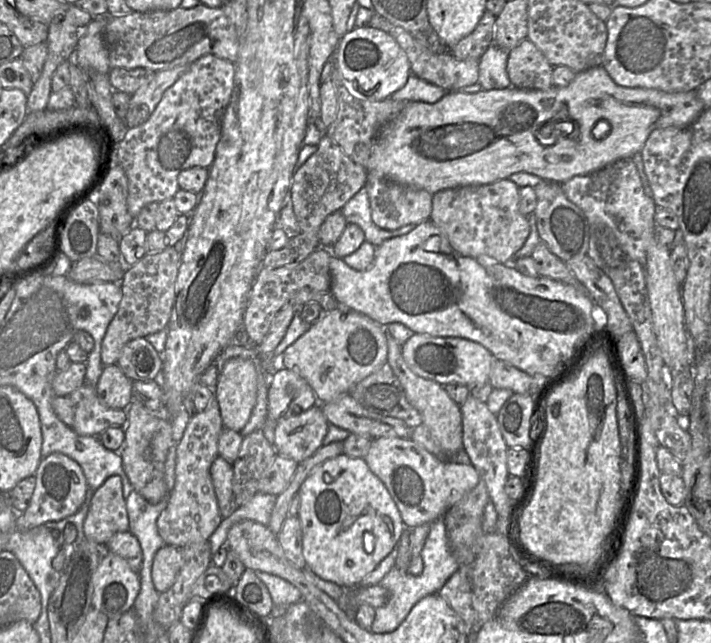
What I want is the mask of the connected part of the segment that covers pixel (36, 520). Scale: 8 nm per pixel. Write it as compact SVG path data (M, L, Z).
M52 453L42 458L34 474L36 485L27 509L18 513L16 526L29 530L50 521L59 521L78 511L84 503L88 484L77 462L62 453Z

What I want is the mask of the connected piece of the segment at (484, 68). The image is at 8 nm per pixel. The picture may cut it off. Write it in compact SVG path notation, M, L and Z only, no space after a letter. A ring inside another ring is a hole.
M493 43L481 56L477 82L483 90L505 89L512 86L507 74L508 52Z

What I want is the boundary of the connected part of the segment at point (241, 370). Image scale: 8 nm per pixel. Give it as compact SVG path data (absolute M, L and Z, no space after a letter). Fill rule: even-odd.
M235 357L225 363L215 388L224 428L240 432L247 424L256 404L257 380L252 361Z

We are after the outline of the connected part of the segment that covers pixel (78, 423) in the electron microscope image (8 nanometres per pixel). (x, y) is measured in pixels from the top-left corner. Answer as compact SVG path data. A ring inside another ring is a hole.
M85 383L68 396L74 409L71 428L80 436L99 436L109 427L125 428L127 411L106 407L98 398L96 387Z

